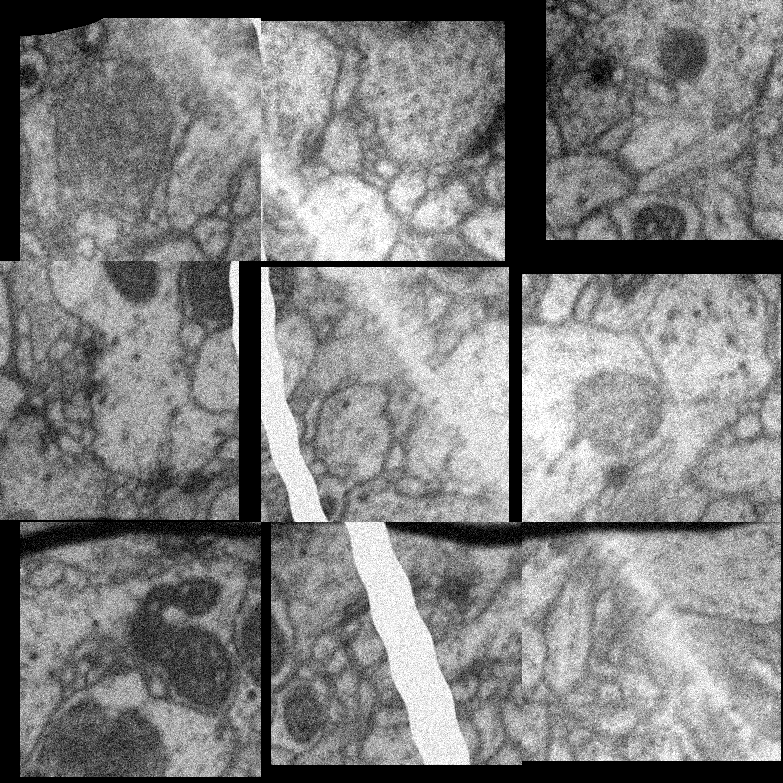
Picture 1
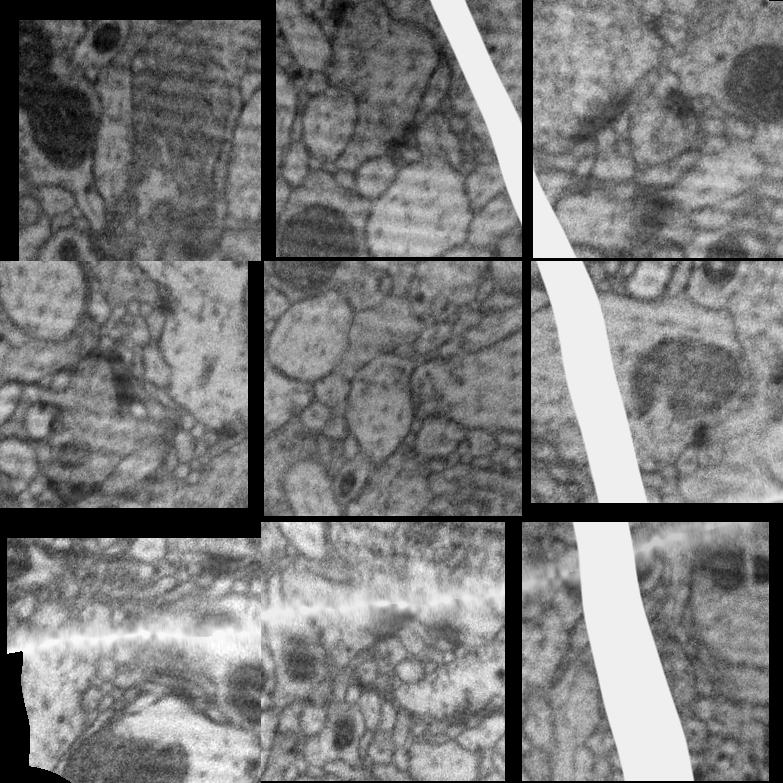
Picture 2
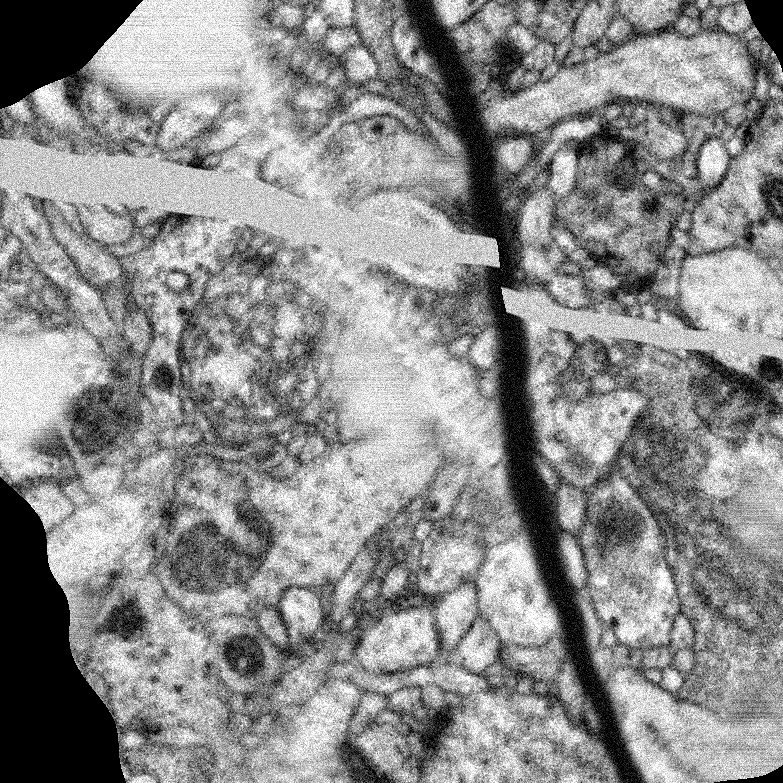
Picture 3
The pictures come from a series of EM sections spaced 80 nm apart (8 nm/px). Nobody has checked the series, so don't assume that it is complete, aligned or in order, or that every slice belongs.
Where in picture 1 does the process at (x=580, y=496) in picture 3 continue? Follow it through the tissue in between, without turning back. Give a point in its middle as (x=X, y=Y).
(x=213, y=235)

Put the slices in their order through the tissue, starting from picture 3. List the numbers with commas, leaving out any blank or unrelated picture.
3, 2, 1

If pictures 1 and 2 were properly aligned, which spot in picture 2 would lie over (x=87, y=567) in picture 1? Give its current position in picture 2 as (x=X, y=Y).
(x=112, y=595)

